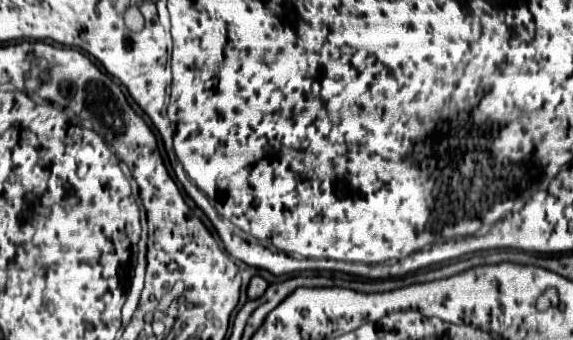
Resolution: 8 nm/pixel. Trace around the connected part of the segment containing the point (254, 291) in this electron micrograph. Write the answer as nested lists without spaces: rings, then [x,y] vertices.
[[[255,276],[253,280],[251,280],[251,284],[249,284],[249,288],[247,288],[247,296],[251,298],[251,300],[255,300],[255,298],[259,298],[259,296],[263,296],[263,292],[267,290],[267,282],[261,278],[261,276]]]

